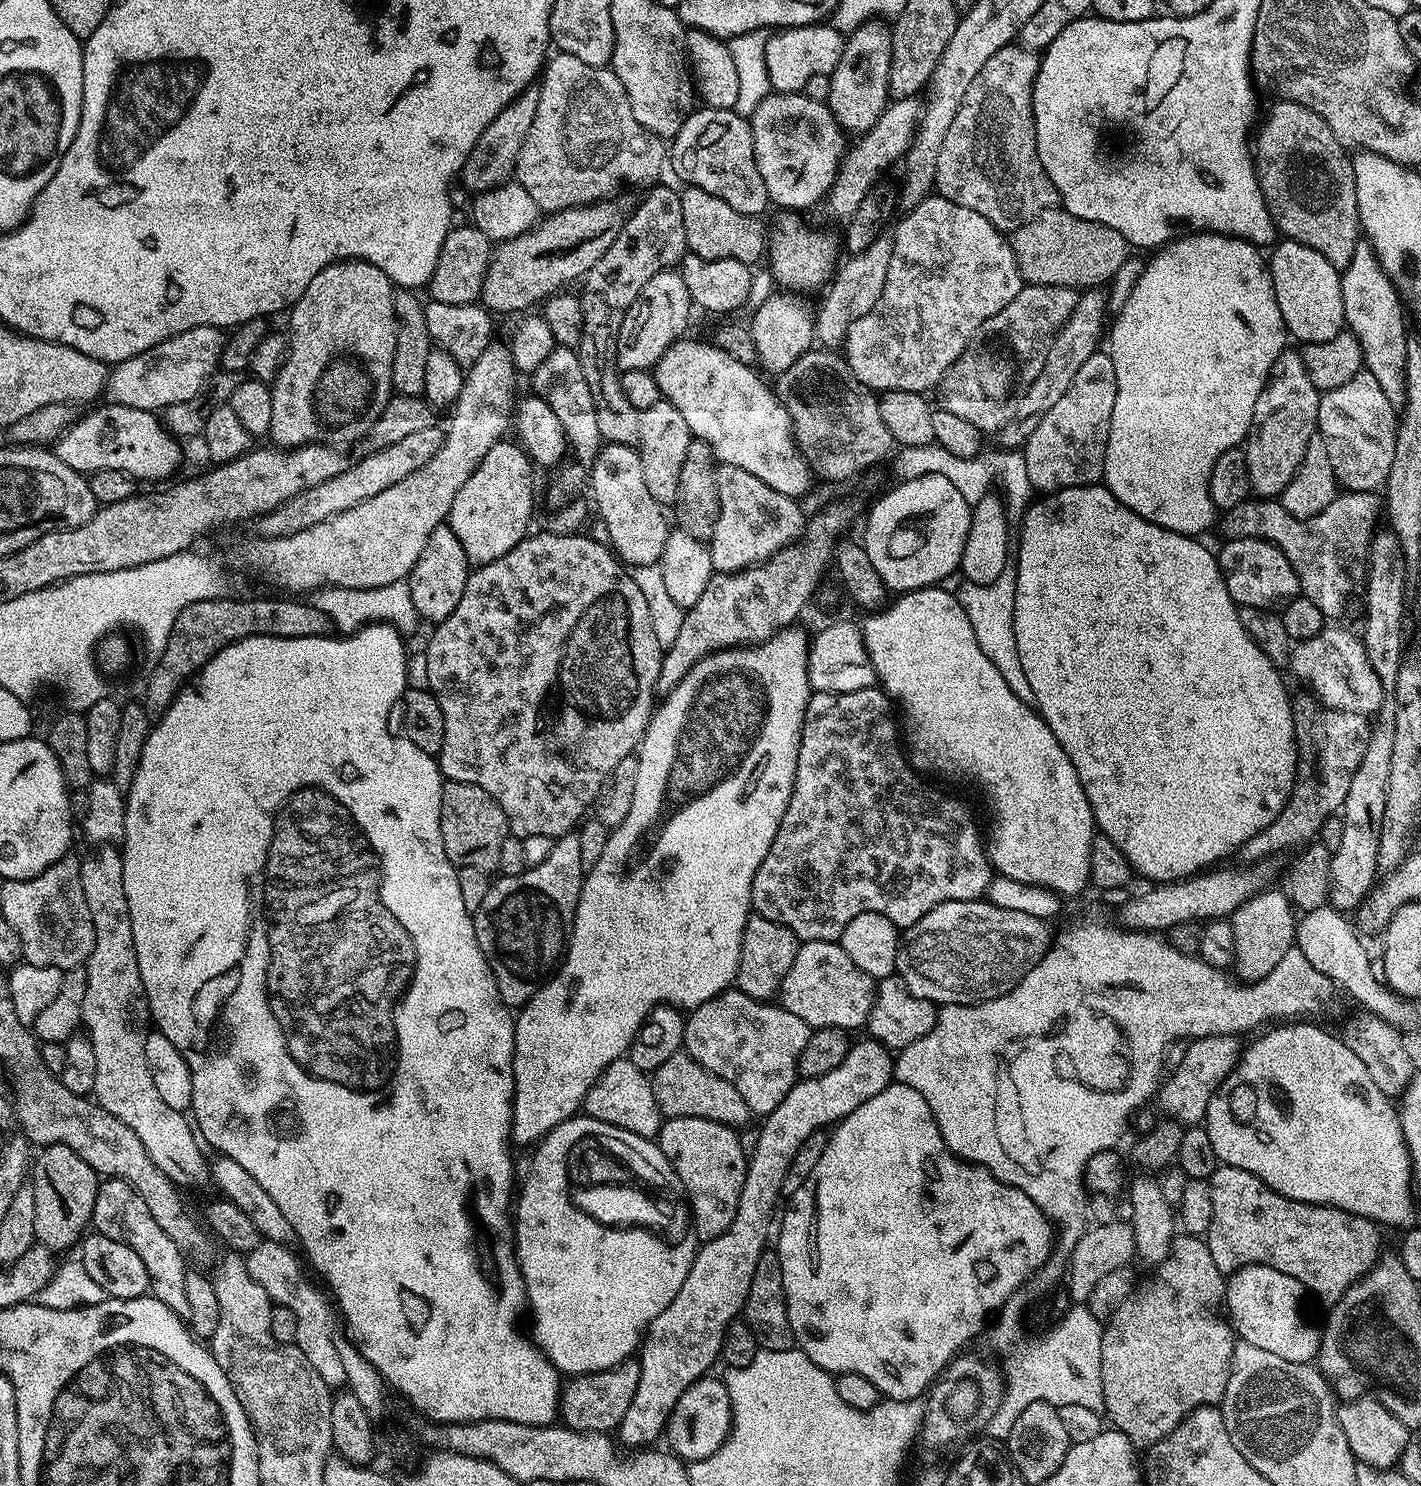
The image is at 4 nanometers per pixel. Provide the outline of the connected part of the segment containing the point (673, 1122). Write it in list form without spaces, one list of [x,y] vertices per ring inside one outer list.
[[[670,1116],[661,1123],[658,1143],[684,1187],[690,1205],[690,1224],[697,1241],[717,1240],[730,1222],[734,1222],[738,1194],[748,1173],[746,1144],[744,1148],[740,1135],[737,1129],[722,1122],[710,1122],[710,1118]]]

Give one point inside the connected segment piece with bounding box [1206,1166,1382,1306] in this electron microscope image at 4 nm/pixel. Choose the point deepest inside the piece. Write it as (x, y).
(1327, 1249)

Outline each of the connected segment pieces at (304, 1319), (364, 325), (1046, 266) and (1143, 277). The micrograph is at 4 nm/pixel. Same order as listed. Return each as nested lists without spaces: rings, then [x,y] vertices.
[[[261,1239],[258,1246],[254,1246],[246,1253],[250,1276],[254,1278],[254,1282],[258,1282],[258,1286],[262,1286],[262,1290],[266,1290],[273,1305],[281,1304],[286,1306],[286,1310],[294,1310],[294,1318],[298,1318],[296,1348],[302,1350],[310,1366],[314,1366],[314,1370],[322,1374],[322,1382],[326,1382],[333,1390],[343,1389],[346,1384],[346,1370],[342,1366],[336,1336],[334,1331],[332,1332],[333,1301],[329,1293],[310,1275],[305,1261],[299,1255],[296,1257],[292,1251],[289,1245]]]
[[[338,260],[334,264],[328,264],[306,286],[306,294],[298,298],[298,302],[290,309],[288,324],[292,332],[287,333],[288,356],[284,359],[284,365],[278,370],[275,380],[271,381],[272,402],[274,407],[270,417],[270,430],[268,436],[273,445],[285,450],[299,448],[301,444],[334,444],[337,446],[352,446],[361,440],[378,422],[378,414],[386,410],[386,402],[394,394],[392,386],[392,367],[394,366],[394,346],[396,345],[396,315],[394,314],[394,285],[392,279],[378,266],[374,266],[365,260]]]
[[[1062,206],[1047,208],[1042,214],[1035,216],[1029,224],[1024,224],[1018,231],[1011,233],[1010,243],[1016,255],[1022,279],[1043,288],[1066,286],[1077,290],[1096,290],[1107,285],[1112,276],[1118,274],[1122,262],[1130,259],[1128,240],[1122,238],[1122,234],[1118,234],[1118,230],[1110,230],[1110,226],[1106,226],[1102,222],[1090,222],[1086,218],[1078,218],[1067,212]]]
[[[1198,232],[1173,239],[1153,255],[1157,256],[1152,261],[1149,259],[1145,263],[1144,272],[1138,278],[1130,298],[1126,298],[1124,305],[1115,313],[1116,321],[1113,324],[1111,321],[1110,324],[1106,351],[1114,362],[1118,394],[1114,398],[1114,418],[1110,418],[1103,483],[1112,491],[1114,498],[1134,510],[1134,514],[1183,536],[1199,537],[1199,532],[1204,532],[1212,523],[1212,527],[1217,523],[1218,509],[1210,498],[1210,474],[1214,470],[1214,462],[1218,462],[1218,458],[1222,458],[1226,450],[1239,448],[1247,441],[1248,433],[1252,430],[1254,406],[1262,390],[1268,385],[1272,367],[1286,350],[1286,329],[1282,322],[1282,310],[1278,310],[1278,298],[1274,294],[1272,270],[1265,253],[1263,256],[1260,252],[1263,251],[1248,240],[1224,236],[1221,232]]]

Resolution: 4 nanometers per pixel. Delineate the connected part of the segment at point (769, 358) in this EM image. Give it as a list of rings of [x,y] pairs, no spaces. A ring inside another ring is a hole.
[[[776,290],[766,302],[755,307],[756,314],[750,323],[754,340],[754,350],[761,369],[766,368],[771,374],[790,370],[802,354],[806,354],[814,344],[816,335],[816,317],[813,305],[808,305],[803,295],[787,290]],[[764,367],[764,368],[763,368]]]

